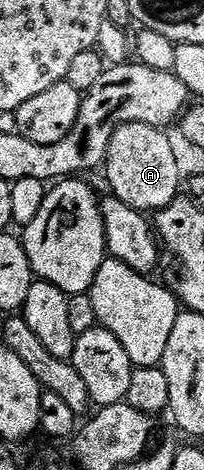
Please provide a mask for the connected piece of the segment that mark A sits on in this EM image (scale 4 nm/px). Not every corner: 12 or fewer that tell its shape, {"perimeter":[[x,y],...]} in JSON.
{"perimeter":[[125,123],[103,164],[112,195],[142,213],[183,187],[168,134]]}

